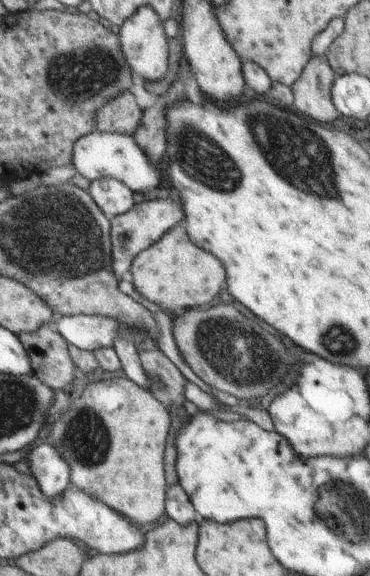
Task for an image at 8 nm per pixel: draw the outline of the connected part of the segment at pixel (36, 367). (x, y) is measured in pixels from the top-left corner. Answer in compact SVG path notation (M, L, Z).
M42 324L34 332L18 334L31 359L34 375L52 390L69 391L76 382L70 344L51 325Z

